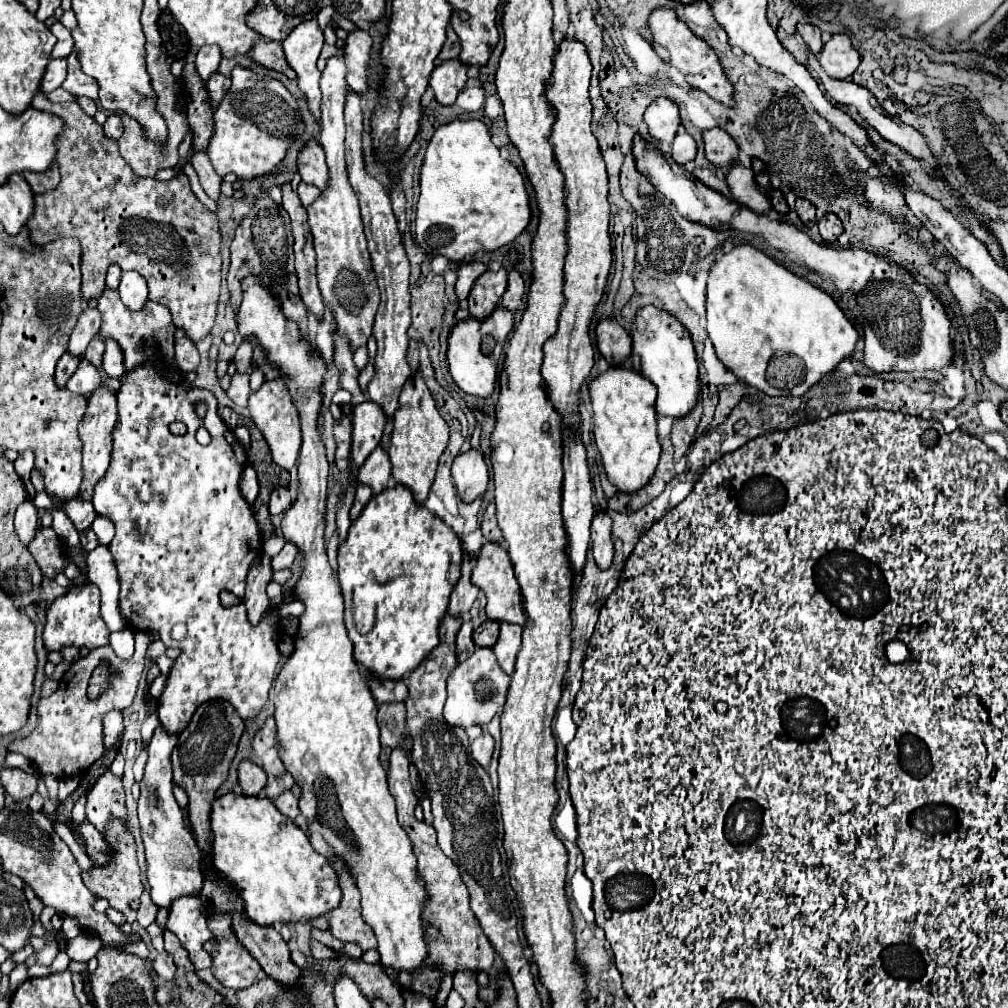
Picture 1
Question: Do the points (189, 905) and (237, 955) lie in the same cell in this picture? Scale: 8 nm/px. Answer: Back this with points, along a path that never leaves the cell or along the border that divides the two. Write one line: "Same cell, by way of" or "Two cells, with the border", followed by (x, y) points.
Two cells, with the border (207, 912), (207, 922), (209, 930), (211, 930), (213, 936), (216, 938), (216, 943), (214, 943), (213, 941), (208, 941), (207, 943)

